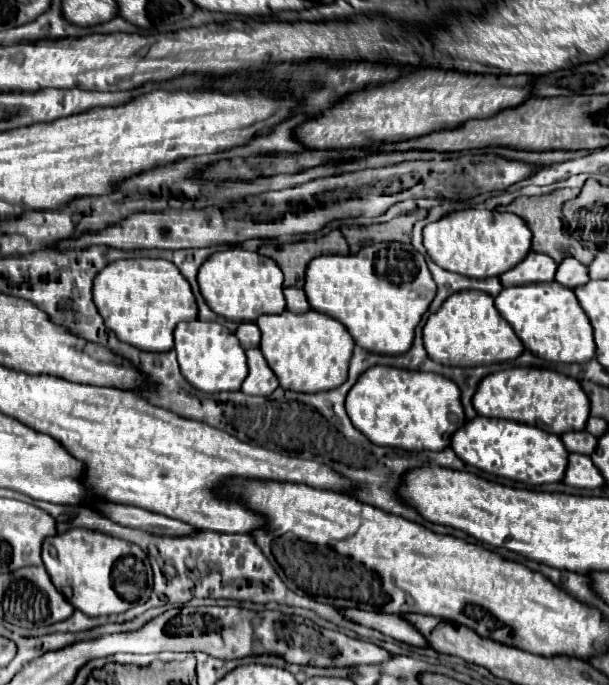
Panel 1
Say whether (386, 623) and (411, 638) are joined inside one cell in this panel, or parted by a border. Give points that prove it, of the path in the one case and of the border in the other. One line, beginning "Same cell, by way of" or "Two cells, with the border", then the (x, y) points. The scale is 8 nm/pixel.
Same cell, by way of (399, 629)

